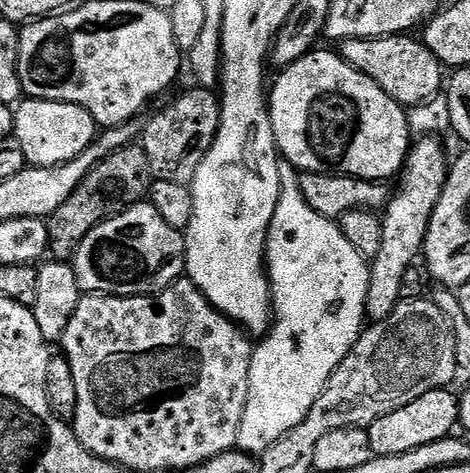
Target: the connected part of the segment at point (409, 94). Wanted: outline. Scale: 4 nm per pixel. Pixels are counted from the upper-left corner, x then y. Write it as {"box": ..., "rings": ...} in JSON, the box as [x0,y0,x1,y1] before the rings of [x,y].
{"box":[337,34,445,109],"rings":[[[410,34],[382,35],[372,39],[344,39],[338,44],[337,54],[346,63],[353,65],[365,77],[377,81],[393,101],[397,101],[404,109],[410,109],[428,103],[436,98],[445,87],[445,68],[439,58],[428,49],[427,44]]]}

